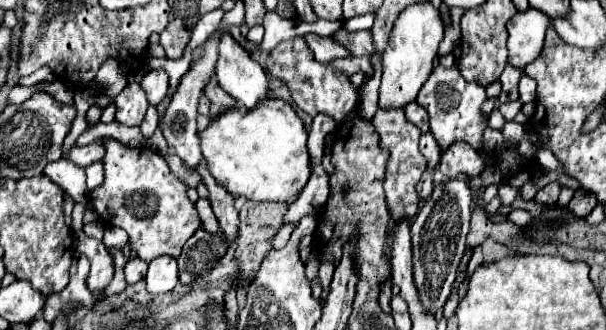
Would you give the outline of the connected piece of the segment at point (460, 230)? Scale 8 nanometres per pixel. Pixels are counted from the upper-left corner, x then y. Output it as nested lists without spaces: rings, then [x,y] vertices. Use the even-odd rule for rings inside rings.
[[[447,181],[443,185],[435,185],[433,195],[419,209],[411,225],[415,285],[419,289],[419,299],[423,307],[431,313],[443,307],[451,293],[451,285],[457,275],[457,265],[465,253],[465,237],[469,231],[471,209],[473,201],[469,185],[465,181]]]

